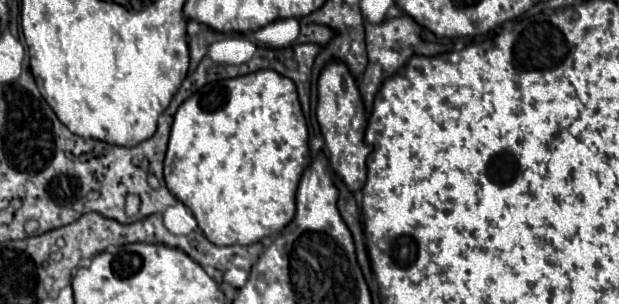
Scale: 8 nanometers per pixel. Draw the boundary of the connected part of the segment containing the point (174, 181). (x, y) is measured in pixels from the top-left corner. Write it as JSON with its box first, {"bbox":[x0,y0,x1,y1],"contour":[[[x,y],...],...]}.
{"bbox":[164,70,310,246],"contour":[[[258,70],[246,76],[238,76],[232,80],[218,80],[212,84],[206,84],[204,88],[200,88],[196,94],[192,94],[188,100],[182,102],[182,106],[178,108],[176,116],[174,116],[174,124],[172,124],[172,132],[170,132],[170,142],[168,142],[168,152],[166,152],[166,160],[164,160],[164,178],[166,184],[170,188],[170,192],[192,210],[198,228],[204,232],[204,236],[218,246],[230,246],[230,244],[254,244],[258,240],[262,240],[264,236],[282,232],[294,218],[296,214],[296,188],[300,182],[300,176],[304,172],[304,168],[310,164],[310,152],[308,152],[308,128],[306,128],[306,120],[300,108],[300,100],[296,94],[296,86],[292,84],[292,80],[280,76],[274,70]]]}

